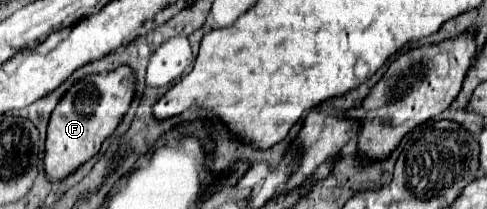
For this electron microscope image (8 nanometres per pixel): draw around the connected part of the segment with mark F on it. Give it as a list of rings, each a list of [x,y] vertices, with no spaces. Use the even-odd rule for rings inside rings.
[[[118,67],[116,71],[110,71],[108,75],[88,75],[84,77],[74,89],[70,89],[58,107],[54,109],[48,133],[46,133],[46,145],[44,145],[44,173],[50,183],[62,181],[68,175],[72,175],[80,165],[84,165],[88,159],[92,159],[106,137],[114,133],[118,127],[122,115],[128,111],[132,99],[134,99],[134,75],[128,67]]]

